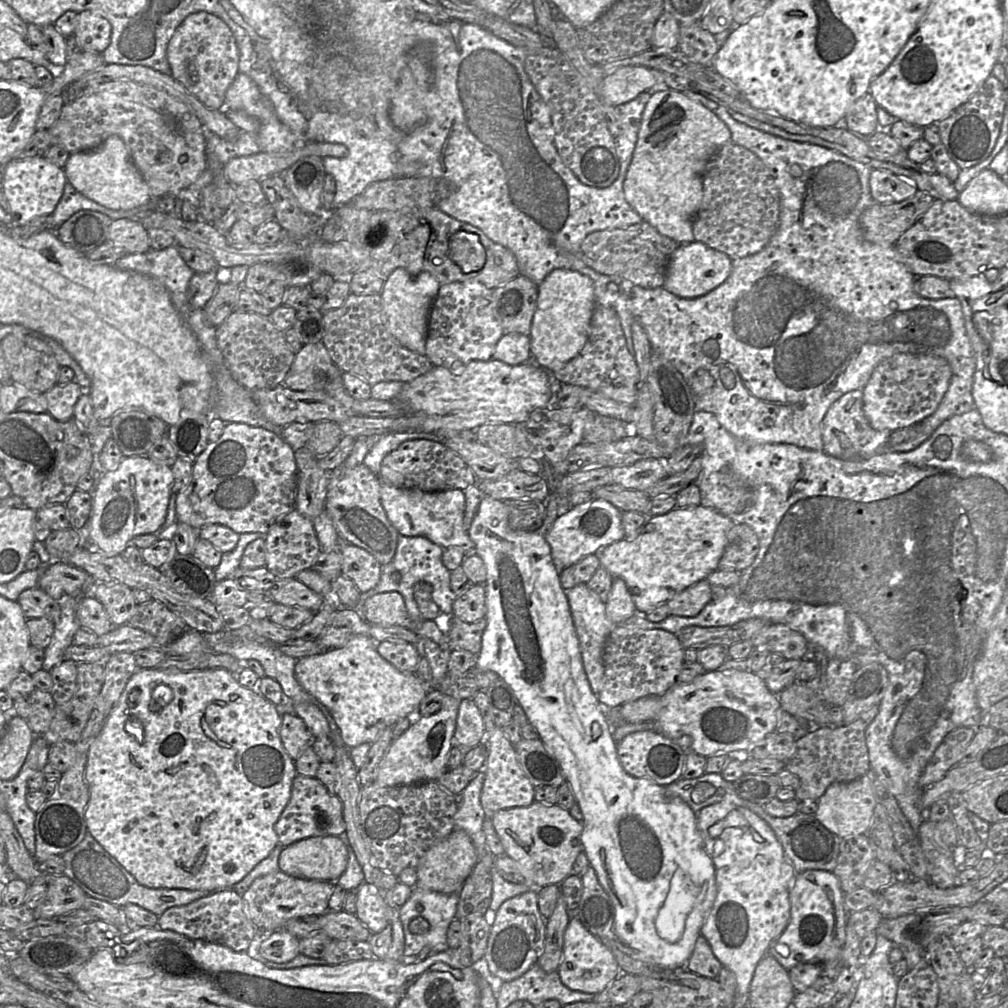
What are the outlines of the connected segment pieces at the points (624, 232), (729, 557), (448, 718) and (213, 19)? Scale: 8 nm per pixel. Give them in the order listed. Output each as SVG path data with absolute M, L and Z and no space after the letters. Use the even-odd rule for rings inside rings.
M643 221L628 228L590 233L577 250L577 257L601 274L620 276L640 287L655 289L664 286L669 262L679 246Z
M735 523L727 533L727 543L717 570L742 571L753 563L758 551L759 541L753 529Z
M446 695L441 709L435 714L422 717L418 712L411 713L407 717L411 721L410 727L398 739L392 741L380 763L375 783L379 786L396 787L437 781L446 767L447 756L455 745L454 732L461 701Z
M204 11L188 15L176 29L168 44L167 59L171 68L171 76L181 83L189 93L207 108L221 109L226 91L239 73L239 49L232 31L223 20Z

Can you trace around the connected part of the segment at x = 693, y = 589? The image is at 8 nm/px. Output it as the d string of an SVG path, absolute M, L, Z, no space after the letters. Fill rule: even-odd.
M704 579L676 594L667 602L670 614L693 617L712 600L711 585Z

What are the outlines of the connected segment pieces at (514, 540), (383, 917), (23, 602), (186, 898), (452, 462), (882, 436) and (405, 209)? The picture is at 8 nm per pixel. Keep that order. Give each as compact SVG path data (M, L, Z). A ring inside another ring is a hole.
M550 493L549 497L547 498L547 502L546 502L546 512L545 512L545 518L544 518L543 524L541 525L541 527L539 529L537 529L533 532L516 531L516 530L512 530L509 527L509 524L508 524L508 508L506 506L505 501L497 500L497 499L494 499L494 498L488 496L488 495L485 495L484 498L481 500L481 502L479 504L478 510L477 510L477 512L476 512L476 514L475 514L473 520L472 520L471 526L468 530L468 535L475 544L475 552L474 553L477 554L483 560L483 562L486 566L486 570L487 570L486 580L485 580L485 583L484 583L485 590L486 590L486 606L487 606L486 620L487 620L487 626L486 626L485 631L484 631L483 636L482 636L482 647L481 647L480 652L477 655L477 661L476 661L474 668L479 669L479 670L493 671L510 685L510 687L512 688L512 690L514 691L514 693L515 693L515 695L518 699L518 703L523 707L523 709L524 709L524 711L527 715L528 722L531 723L536 728L536 730L539 734L539 738L542 740L545 748L559 762L559 764L562 768L564 777L565 777L565 781L570 784L571 789L573 791L573 794L576 798L576 802L579 805L579 807L580 807L580 809L583 813L583 821L582 821L583 831L582 831L581 836L580 836L580 841L581 841L581 844L582 844L582 850L586 853L586 855L589 859L589 862L590 862L590 866L595 870L600 884L602 885L602 887L604 888L604 890L606 891L606 893L608 894L608 896L610 897L610 899L612 901L613 907L615 909L615 930L616 930L616 934L617 934L618 938L622 942L624 942L626 945L633 948L635 951L646 955L647 957L652 959L656 964L658 964L662 967L665 967L665 968L668 968L668 969L683 969L683 968L685 968L686 963L687 963L687 961L688 961L688 959L689 959L689 957L690 957L690 955L693 951L693 948L694 948L694 945L695 945L697 938L699 937L699 935L701 935L700 930L701 930L709 912L711 911L713 904L714 904L714 901L715 901L715 898L716 898L717 885L716 885L716 880L715 880L715 868L714 868L714 865L713 865L713 862L712 862L710 856L707 854L707 852L705 850L704 839L703 839L703 836L702 836L700 830L698 829L697 813L695 813L688 806L688 804L685 801L683 801L680 797L675 796L672 793L670 793L666 787L661 786L659 784L656 784L655 782L650 781L648 779L636 778L636 777L629 775L623 769L623 767L622 767L622 765L621 765L621 763L618 759L617 742L613 737L612 726L610 725L610 723L608 721L608 718L607 718L607 715L606 715L606 712L605 712L605 708L599 702L598 696L592 691L590 684L589 684L589 681L587 679L587 676L586 676L586 673L585 673L585 670L584 670L584 667L583 667L582 658L581 658L579 640L578 640L576 630L575 630L575 627L574 627L574 624L573 624L572 615L571 615L568 599L567 599L567 596L566 596L567 590L563 589L563 587L561 586L560 570L553 563L552 556L551 556L551 548L546 541L547 532L551 528L554 521L558 518L557 510L558 510L558 497L559 496L568 496L568 495L559 495L559 494Z
M363 882L354 892L358 919L372 934L384 930L391 918L391 908L382 891L374 884Z
M39 587L25 589L17 600L24 616L28 618L46 618L52 622L60 615L60 605Z
M87 831L83 840L71 850L61 855L65 870L64 874L73 880L88 896L109 902L119 908L126 904L135 904L160 916L167 909L174 906L186 905L194 900L208 895L214 891L189 890L182 888L149 888L139 884L136 879L126 871Z
M412 439L387 454L380 468L382 482L392 486L422 491L464 490L478 480L459 454L444 443L429 439Z
M853 390L842 395L828 409L822 421L823 451L833 457L850 459L867 459L881 453L891 432L889 430L875 430L869 424L863 411L863 392Z
M414 176L375 182L351 201L355 208L371 211L368 219L363 224L347 224L346 240L328 243L348 242L365 251L371 260L370 269L385 281L395 269L404 268L412 275L428 272L441 285L475 281L496 289L520 274L516 258L508 248L492 241L481 229L459 221L438 208L439 202L454 190L454 185L443 178ZM458 231L478 236L486 252L486 261L480 270L465 272L450 259L449 239Z

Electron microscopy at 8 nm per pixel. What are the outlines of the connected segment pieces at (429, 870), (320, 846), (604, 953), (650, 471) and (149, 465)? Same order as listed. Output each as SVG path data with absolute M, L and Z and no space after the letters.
M454 829L449 836L432 846L420 860L416 867L417 883L413 888L443 894L459 893L477 861L478 855L468 834Z
M311 837L285 847L279 856L279 871L309 880L336 882L348 863L348 845L343 837Z
M573 915L564 935L563 956L558 968L562 983L574 991L597 995L621 974L619 964L610 948L591 934Z
M642 459L630 465L611 467L610 476L610 484L645 492L669 476L667 459Z
M148 455L123 458L115 470L103 473L97 481L90 516L91 543L98 551L116 556L122 553L134 536L156 532L165 522L173 483L172 468L154 461Z

